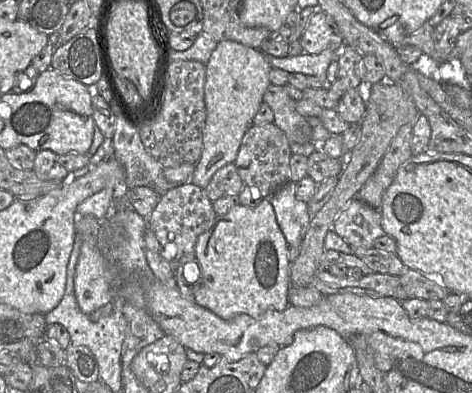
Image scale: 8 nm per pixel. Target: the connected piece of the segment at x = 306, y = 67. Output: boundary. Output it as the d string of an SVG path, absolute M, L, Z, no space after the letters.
M324 50L319 54L308 54L303 52L298 56L286 56L284 58L265 54L272 67L282 69L288 73L302 73L315 76L321 82L327 78L327 69L332 61L338 57L337 51Z

